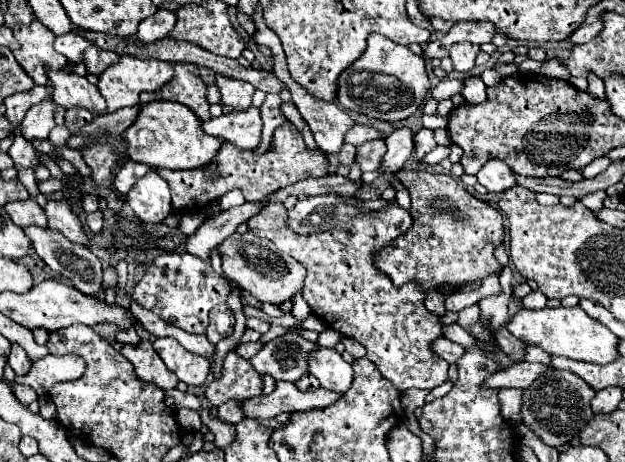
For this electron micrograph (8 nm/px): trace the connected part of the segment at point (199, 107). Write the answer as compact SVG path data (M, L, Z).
M174 68L174 78L152 94L142 94L142 102L172 100L188 106L200 120L210 120L210 104L206 100L206 84L200 78L198 68Z

